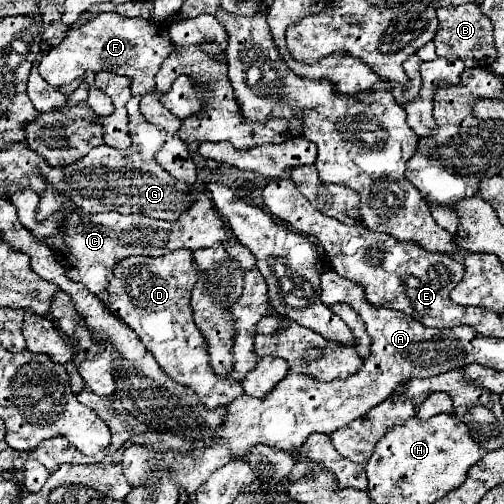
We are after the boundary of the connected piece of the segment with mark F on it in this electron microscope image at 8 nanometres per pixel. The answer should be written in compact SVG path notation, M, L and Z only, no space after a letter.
M101 13L89 23L85 23L81 29L69 29L63 43L51 49L45 57L41 57L39 73L53 87L61 87L81 79L87 71L113 71L133 81L133 95L145 95L155 91L155 75L161 63L169 57L169 53L171 39L165 27L141 17L125 19L117 13Z

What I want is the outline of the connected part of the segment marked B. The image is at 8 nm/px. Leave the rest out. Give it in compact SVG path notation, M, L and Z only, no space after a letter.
M467 3L459 7L441 7L437 9L439 31L435 35L436 52L441 57L457 56L464 61L466 67L491 65L497 59L497 51L493 47L493 25L487 15L481 13L479 5Z

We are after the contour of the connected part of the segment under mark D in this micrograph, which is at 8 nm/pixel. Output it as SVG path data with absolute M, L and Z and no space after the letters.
M187 249L171 251L159 259L131 255L117 261L113 279L105 289L105 303L119 319L131 325L141 343L155 355L157 363L161 369L165 369L165 373L169 373L171 379L195 389L201 403L207 409L213 409L243 395L243 387L233 379L217 379L217 375L211 371L207 343L193 323L193 311L189 305L195 281L195 261Z

